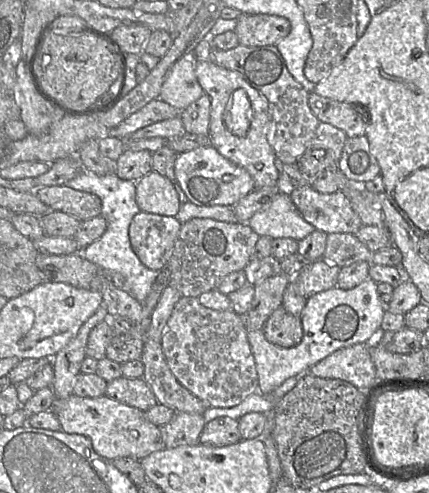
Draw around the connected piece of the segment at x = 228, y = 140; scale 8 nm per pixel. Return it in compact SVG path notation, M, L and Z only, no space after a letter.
M211 61L196 63L195 73L211 101L208 136L212 147L224 158L245 169L252 177L255 189L277 185L280 163L271 146L272 120L265 97L240 73Z

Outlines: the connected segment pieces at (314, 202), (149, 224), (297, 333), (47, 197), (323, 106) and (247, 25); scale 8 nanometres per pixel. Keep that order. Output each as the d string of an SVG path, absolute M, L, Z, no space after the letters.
M296 186L288 195L304 220L316 230L355 234L363 226L343 191L323 194L311 186Z
M141 211L136 214L128 234L140 262L150 270L162 270L173 253L181 226L175 217Z
M283 307L272 312L262 331L270 343L284 348L298 345L303 337L300 317L288 313Z
M65 185L39 187L34 193L50 210L61 211L80 222L101 215L101 200L92 193Z
M316 93L309 94L309 106L320 121L342 130L348 138L365 136L368 123L366 113L362 108L359 111L360 116L354 108L360 106L339 102Z
M241 14L234 29L239 44L248 47L276 45L290 30L290 22L281 16Z

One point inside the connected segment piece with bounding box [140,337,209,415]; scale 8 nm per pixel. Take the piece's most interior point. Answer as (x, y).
(168, 391)

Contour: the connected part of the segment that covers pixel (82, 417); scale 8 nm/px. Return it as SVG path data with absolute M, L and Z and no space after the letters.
M73 394L67 399L55 398L51 410L63 432L89 438L94 451L109 460L121 457L141 460L166 448L161 428L149 422L143 411L105 395L84 398Z

